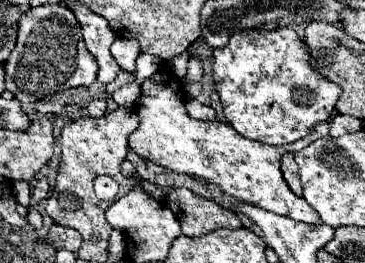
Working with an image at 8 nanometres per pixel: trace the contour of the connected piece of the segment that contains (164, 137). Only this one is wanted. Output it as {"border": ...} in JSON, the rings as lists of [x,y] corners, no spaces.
{"border":[[[163,65],[157,73],[153,73],[143,83],[143,99],[137,101],[135,107],[139,115],[139,127],[129,135],[129,147],[155,165],[167,167],[179,175],[191,175],[203,183],[217,185],[223,193],[251,203],[259,209],[291,217],[303,223],[321,223],[315,209],[305,203],[303,197],[297,197],[281,177],[281,157],[283,153],[295,153],[313,141],[329,135],[329,123],[319,123],[311,135],[285,145],[273,147],[263,145],[259,141],[249,141],[241,137],[231,125],[221,121],[197,121],[187,115],[185,95],[181,89],[181,81],[173,75],[173,71]]]}

